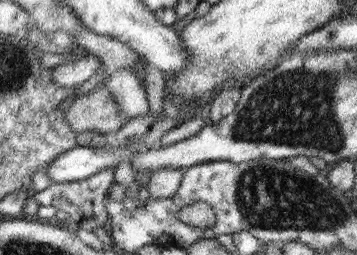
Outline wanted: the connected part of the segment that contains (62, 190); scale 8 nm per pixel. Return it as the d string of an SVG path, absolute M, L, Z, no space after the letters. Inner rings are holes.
M108 166L106 170L86 178L86 180L74 180L74 182L54 183L42 192L36 192L34 198L39 206L54 206L57 210L63 210L70 214L70 218L80 228L95 230L98 226L107 227L109 219L104 199L109 194L109 190L114 181L114 171L117 166Z

